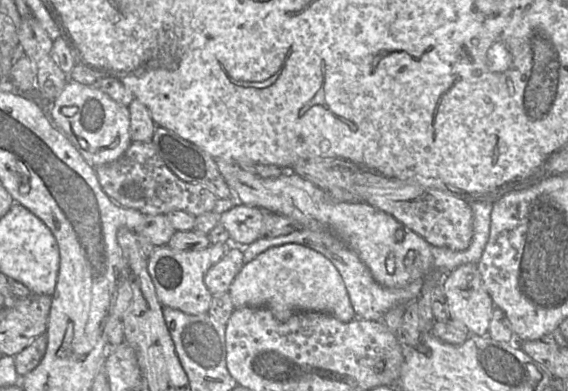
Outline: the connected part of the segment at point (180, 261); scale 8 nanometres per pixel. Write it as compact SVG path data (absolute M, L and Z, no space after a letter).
M231 243L216 244L210 245L206 249L193 251L178 251L167 245L156 247L148 258L148 272L161 305L189 315L206 314L213 295L204 283L205 274L222 259L230 246L233 245Z

